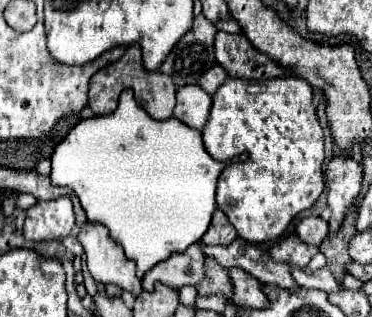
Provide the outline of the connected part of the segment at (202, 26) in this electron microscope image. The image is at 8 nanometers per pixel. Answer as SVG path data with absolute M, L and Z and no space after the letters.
M196 16L192 22L192 30L184 34L178 44L172 48L168 58L162 62L160 70L176 82L176 86L194 84L204 70L216 64L214 60L214 36L216 26L208 22L204 16Z

